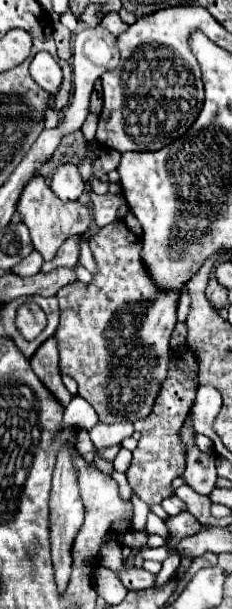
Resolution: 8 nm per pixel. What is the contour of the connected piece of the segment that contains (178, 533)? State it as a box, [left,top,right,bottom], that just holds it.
[166,513,200,543]

